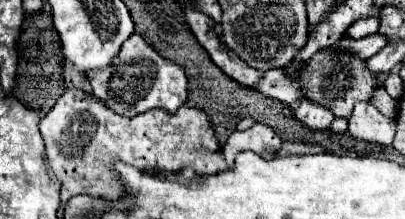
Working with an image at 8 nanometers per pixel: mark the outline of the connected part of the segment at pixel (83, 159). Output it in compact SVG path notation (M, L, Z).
M66 89L56 105L42 117L40 133L46 145L48 165L62 181L62 203L74 195L92 195L110 201L126 197L128 189L120 175L112 171L118 161L148 173L178 173L184 167L192 167L206 177L226 169L208 117L200 109L190 109L186 105L174 115L152 109L136 117L122 117L108 111L96 97L80 89Z

